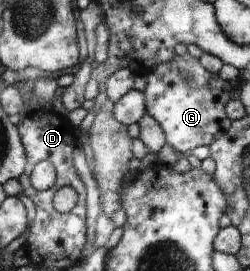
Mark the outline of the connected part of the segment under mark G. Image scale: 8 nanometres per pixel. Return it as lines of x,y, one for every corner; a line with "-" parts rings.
188,52
181,56
172,54
171,58
169,65
158,61
154,69
147,72
147,88
143,94
146,113
162,127
166,144
182,157
199,146
209,147
229,130
232,121
227,117
226,105
231,101
231,86
219,74
205,70
200,60

